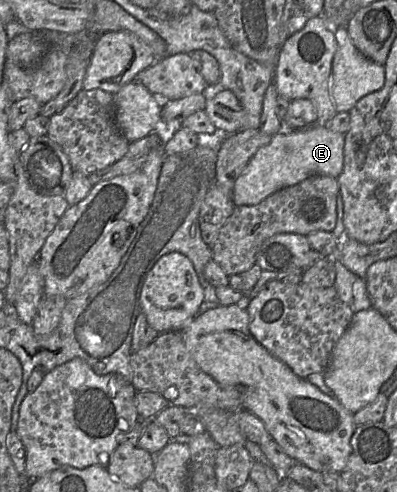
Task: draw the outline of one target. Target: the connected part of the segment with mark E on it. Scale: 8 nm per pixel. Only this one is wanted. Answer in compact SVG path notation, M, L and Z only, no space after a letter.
M315 124L299 130L282 130L272 136L270 143L259 148L235 181L232 200L235 206L257 205L275 192L296 185L313 175L338 178L343 171L345 134Z

